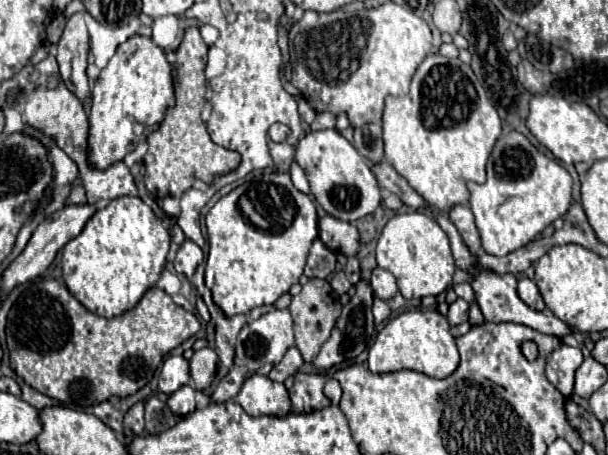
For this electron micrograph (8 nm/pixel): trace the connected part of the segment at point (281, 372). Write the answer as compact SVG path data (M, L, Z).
M291 347L285 353L285 357L281 359L281 363L275 365L275 369L269 373L268 377L271 377L273 381L281 381L283 383L287 377L295 375L301 365L303 365L303 357L301 357L299 349L297 347Z

